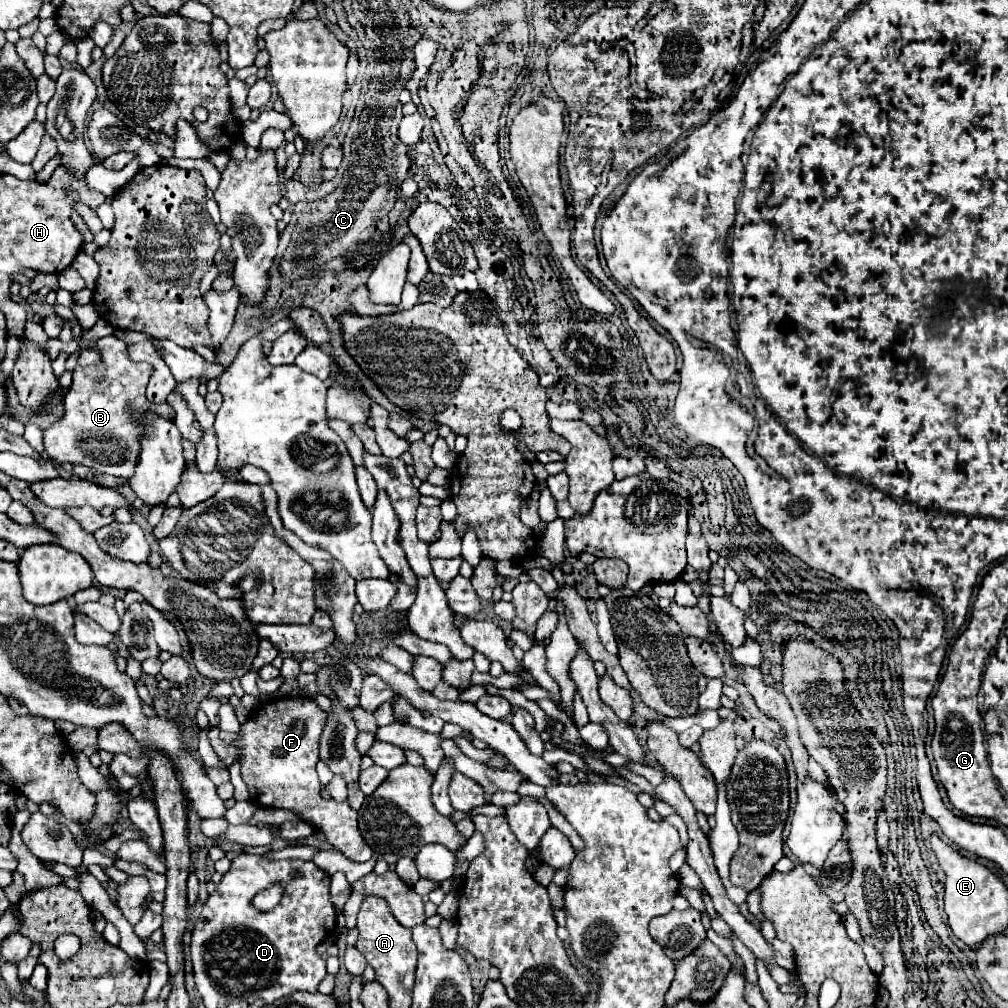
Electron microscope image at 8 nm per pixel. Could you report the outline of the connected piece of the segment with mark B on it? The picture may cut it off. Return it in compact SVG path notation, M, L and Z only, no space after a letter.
M109 335L99 339L99 353L103 357L101 365L91 365L91 367L81 367L73 371L73 385L67 391L63 399L63 417L53 423L49 429L45 429L45 453L59 463L79 463L95 473L107 473L113 477L123 477L129 479L131 473L135 473L135 465L139 463L139 441L143 439L143 429L147 425L147 419L135 419L133 411L153 411L159 417L165 417L173 421L175 409L169 403L151 403L145 395L149 377L153 375L153 365L149 363L133 363L127 357L127 345L119 341L117 337Z

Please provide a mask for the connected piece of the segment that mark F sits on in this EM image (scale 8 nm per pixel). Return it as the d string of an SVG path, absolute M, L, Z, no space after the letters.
M281 697L281 699L271 699L269 703L263 703L255 713L251 713L251 717L241 725L239 735L235 737L235 741L225 743L219 737L219 729L211 727L209 729L209 743L213 747L213 751L217 753L217 757L221 759L221 763L225 767L231 767L233 761L239 759L241 765L241 777L245 781L245 785L251 789L253 793L253 801L261 807L271 807L271 809L287 809L295 815L299 815L303 821L307 821L315 831L321 831L325 835L325 841L331 843L333 847L337 847L347 859L351 861L369 861L373 851L371 847L363 841L359 827L357 827L357 811L353 811L347 801L337 803L333 799L325 799L321 795L321 783L317 777L317 761L319 761L319 737L325 725L327 713L311 699L307 697Z

